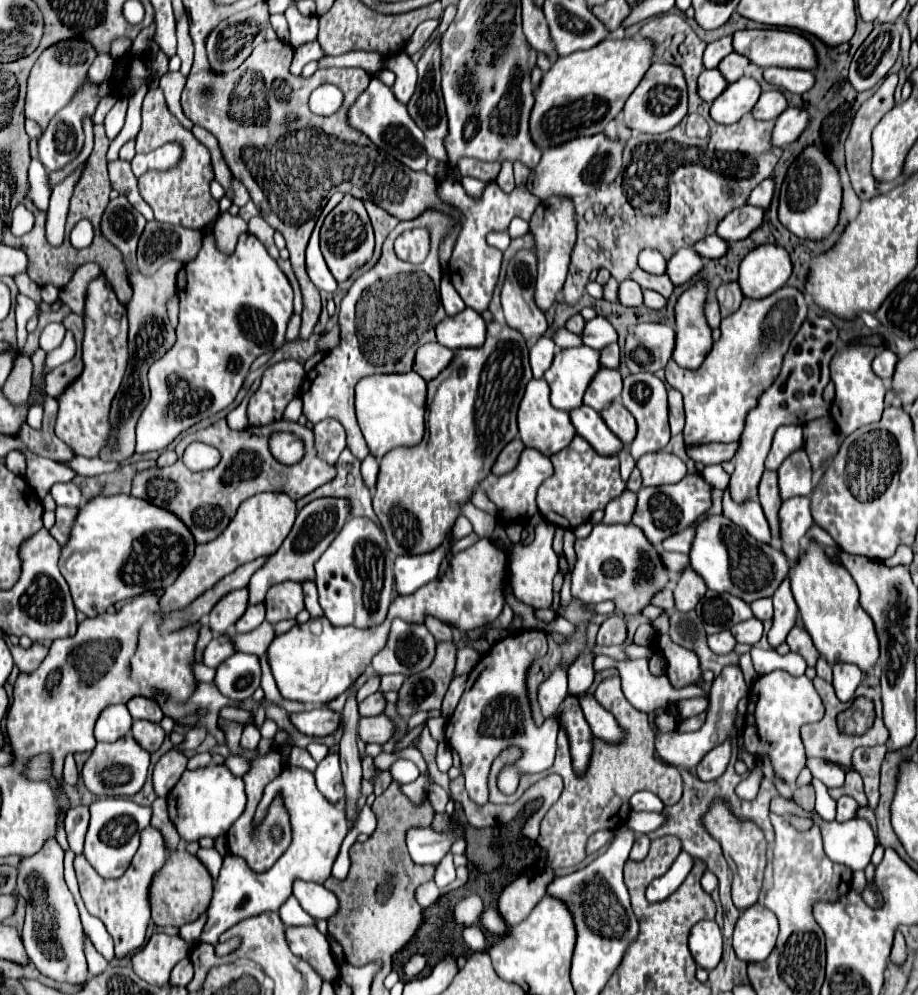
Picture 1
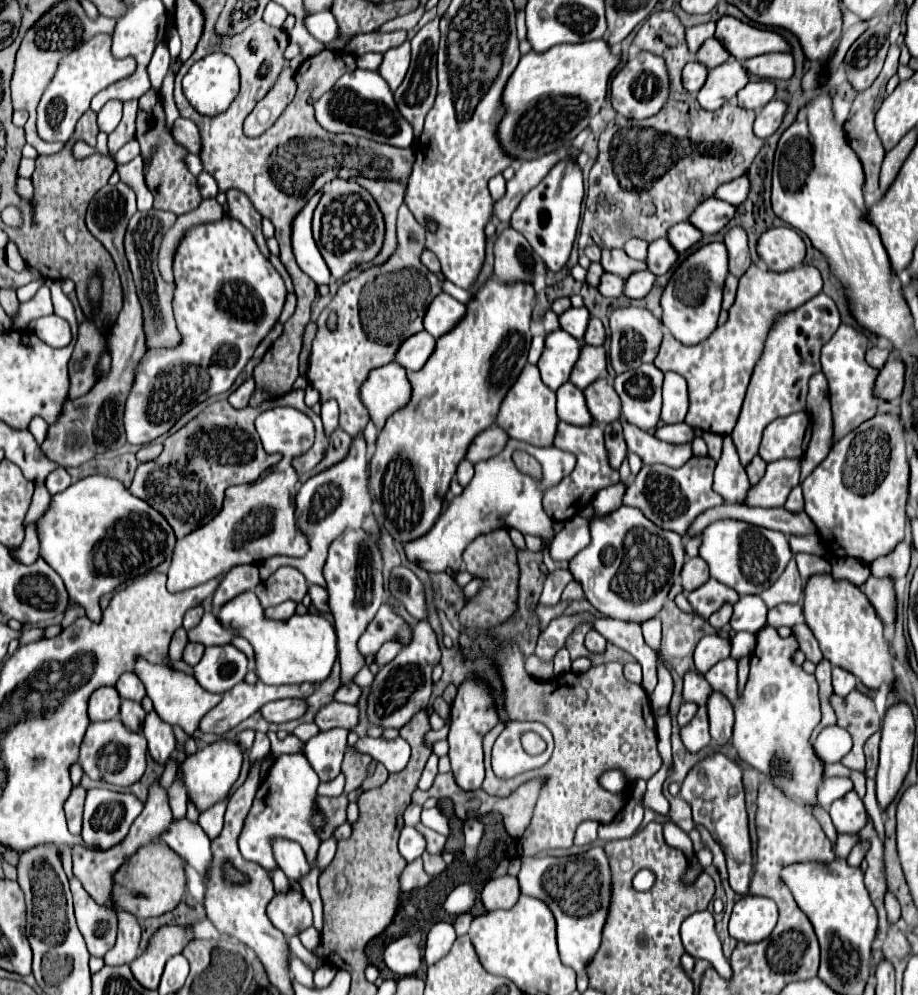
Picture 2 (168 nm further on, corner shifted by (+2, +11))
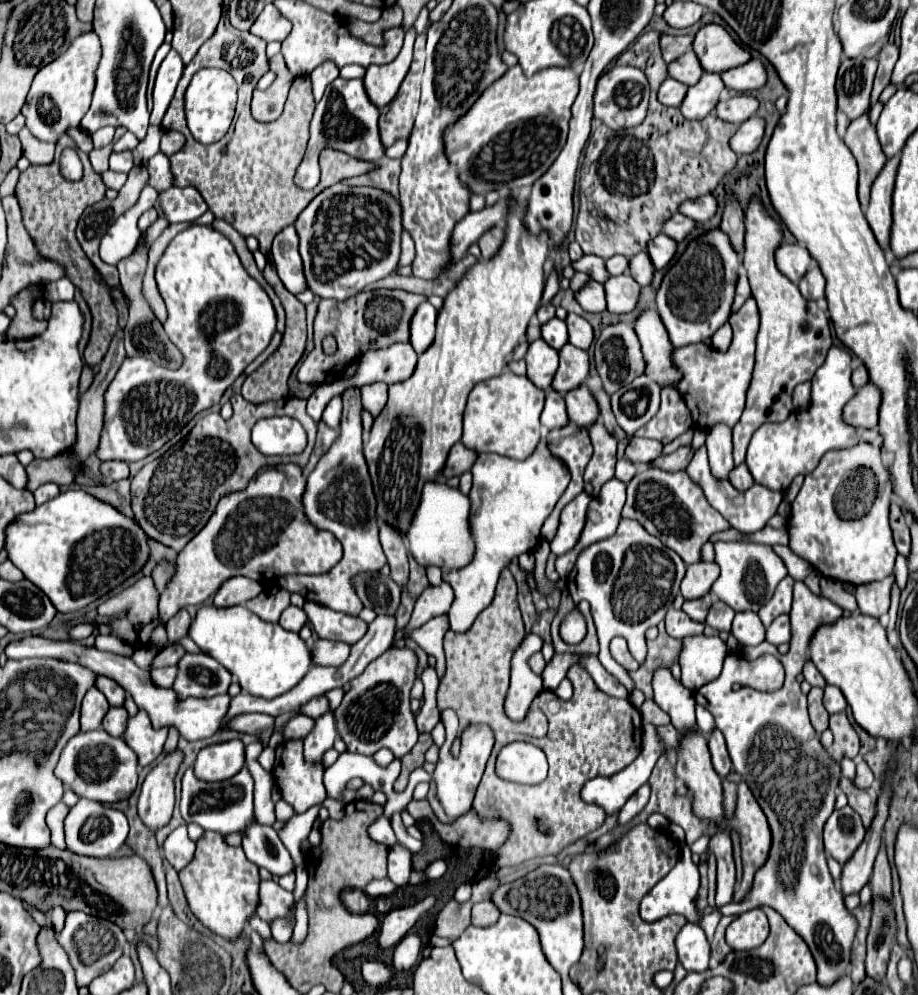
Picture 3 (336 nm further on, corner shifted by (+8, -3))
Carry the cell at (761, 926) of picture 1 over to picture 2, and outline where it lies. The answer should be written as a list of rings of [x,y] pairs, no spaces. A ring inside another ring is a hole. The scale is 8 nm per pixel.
[[[748,894],[736,902],[728,930],[740,942],[760,942],[772,934],[776,920],[778,910],[774,900]]]

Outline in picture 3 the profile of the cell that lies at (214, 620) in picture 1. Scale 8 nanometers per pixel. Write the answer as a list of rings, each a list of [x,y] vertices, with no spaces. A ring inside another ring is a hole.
[[[236,576],[232,580],[226,580],[220,590],[214,596],[214,606],[224,608],[224,606],[236,606],[236,604],[246,604],[246,600],[252,600],[258,596],[262,586],[258,582],[252,582],[248,578]]]

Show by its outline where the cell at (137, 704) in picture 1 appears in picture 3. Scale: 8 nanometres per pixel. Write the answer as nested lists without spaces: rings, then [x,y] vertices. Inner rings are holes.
[[[96,676],[96,688],[106,696],[110,706],[122,706],[124,704],[126,692],[114,680],[108,680],[106,676]]]

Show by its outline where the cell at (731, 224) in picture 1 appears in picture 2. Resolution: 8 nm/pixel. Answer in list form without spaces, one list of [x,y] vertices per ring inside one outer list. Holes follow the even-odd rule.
[[[708,198],[694,210],[690,222],[704,234],[716,234],[734,218],[734,214],[736,206],[718,198]]]

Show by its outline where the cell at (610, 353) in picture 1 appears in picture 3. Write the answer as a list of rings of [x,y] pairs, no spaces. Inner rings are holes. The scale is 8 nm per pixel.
[[[568,314],[566,316],[566,326],[568,326],[568,342],[576,348],[582,348],[582,350],[588,350],[590,344],[592,344],[592,326],[578,314]]]

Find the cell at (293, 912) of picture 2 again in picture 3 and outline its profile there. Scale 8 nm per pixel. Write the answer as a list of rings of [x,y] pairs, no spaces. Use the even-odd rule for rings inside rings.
[[[262,880],[260,882],[260,904],[256,906],[256,914],[270,922],[276,916],[290,914],[292,908],[292,894],[278,886],[274,880]]]

